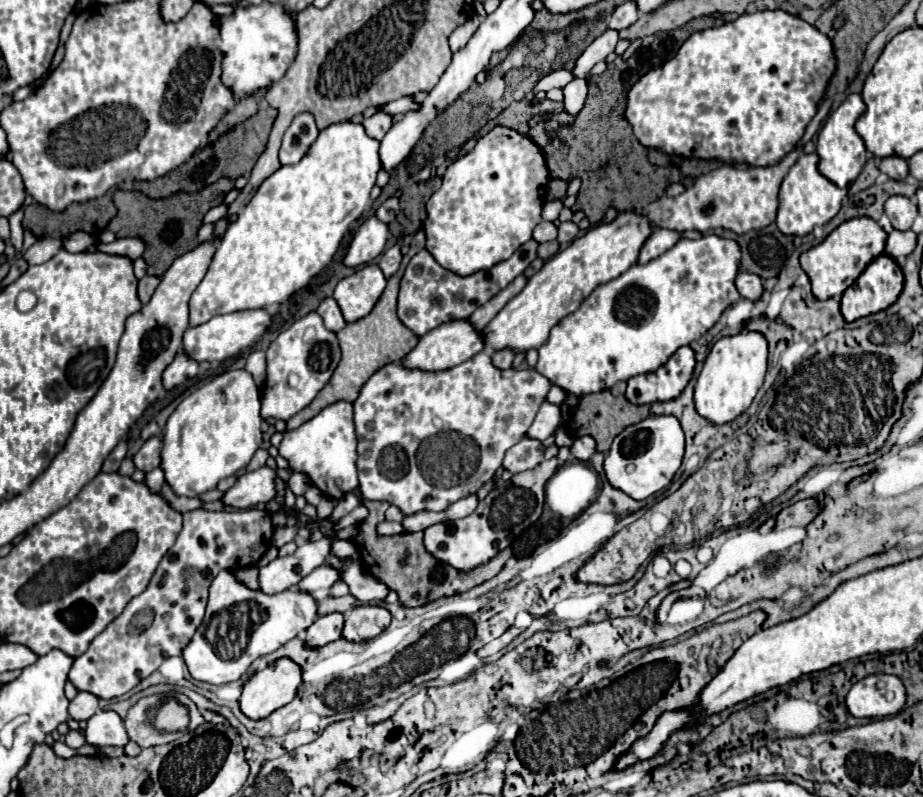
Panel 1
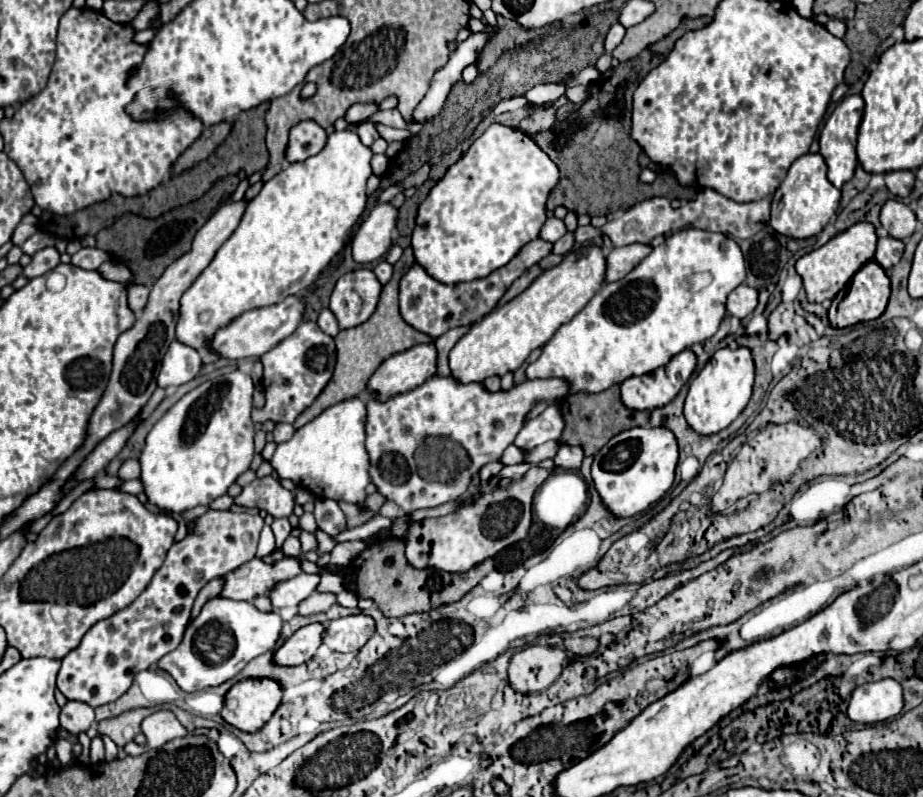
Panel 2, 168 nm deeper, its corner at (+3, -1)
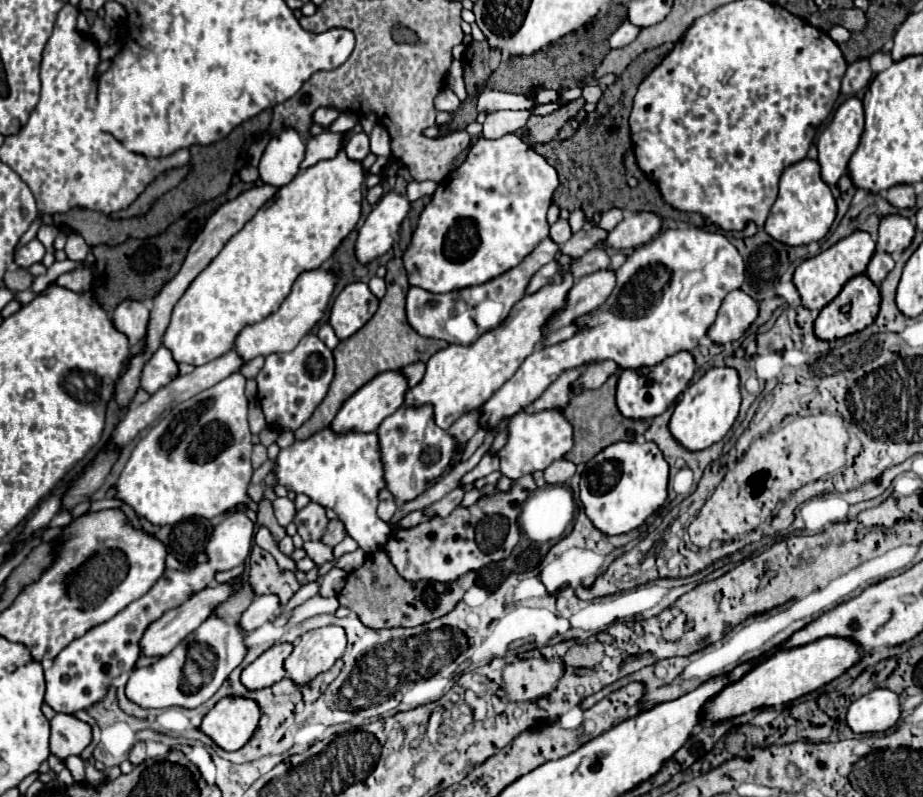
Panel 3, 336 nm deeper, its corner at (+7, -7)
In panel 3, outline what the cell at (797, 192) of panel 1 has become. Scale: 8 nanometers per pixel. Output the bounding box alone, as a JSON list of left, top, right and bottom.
[765,159,835,245]

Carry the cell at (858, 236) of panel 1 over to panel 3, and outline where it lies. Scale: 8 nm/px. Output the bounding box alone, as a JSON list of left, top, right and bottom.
[793,231,875,311]

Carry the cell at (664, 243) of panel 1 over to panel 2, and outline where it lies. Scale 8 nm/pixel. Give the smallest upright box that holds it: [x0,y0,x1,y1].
[605,245,649,283]

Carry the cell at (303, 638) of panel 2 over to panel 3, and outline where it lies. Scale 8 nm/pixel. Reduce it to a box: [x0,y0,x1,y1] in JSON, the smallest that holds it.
[241,643,293,689]

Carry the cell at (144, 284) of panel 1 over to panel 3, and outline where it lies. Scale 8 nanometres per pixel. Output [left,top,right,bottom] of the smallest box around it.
[113,299,149,345]

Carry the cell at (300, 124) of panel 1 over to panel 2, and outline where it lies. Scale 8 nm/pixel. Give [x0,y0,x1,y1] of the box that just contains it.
[285,121,327,163]

